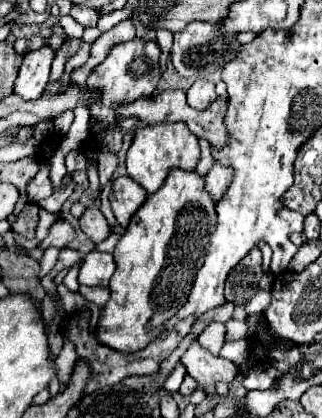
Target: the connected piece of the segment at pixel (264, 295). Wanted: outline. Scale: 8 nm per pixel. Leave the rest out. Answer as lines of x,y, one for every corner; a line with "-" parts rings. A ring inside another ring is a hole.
259,290
247,304
245,304
245,310
249,316
253,314
261,314
271,302
271,290

